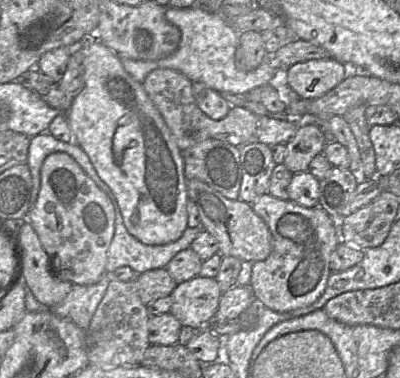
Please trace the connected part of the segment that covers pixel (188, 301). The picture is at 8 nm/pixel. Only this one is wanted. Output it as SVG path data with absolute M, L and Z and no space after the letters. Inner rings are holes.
M196 276L180 283L171 293L170 313L184 327L207 328L222 296L215 278Z

